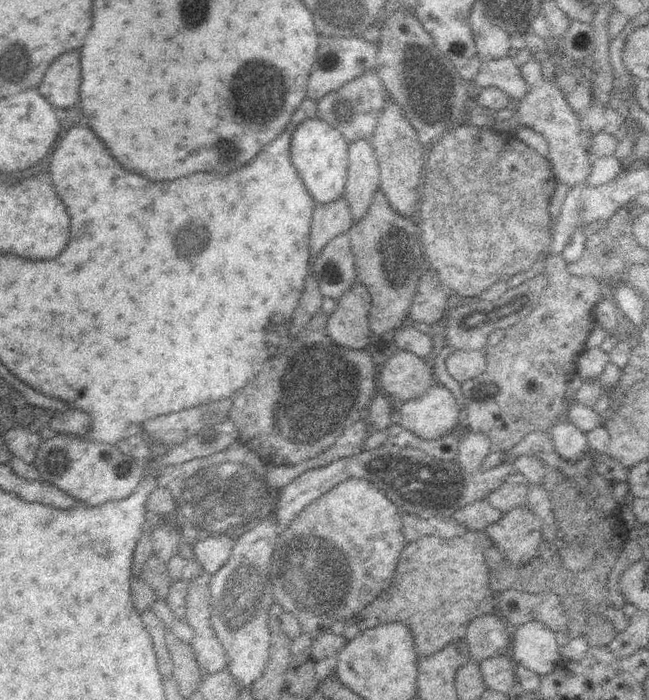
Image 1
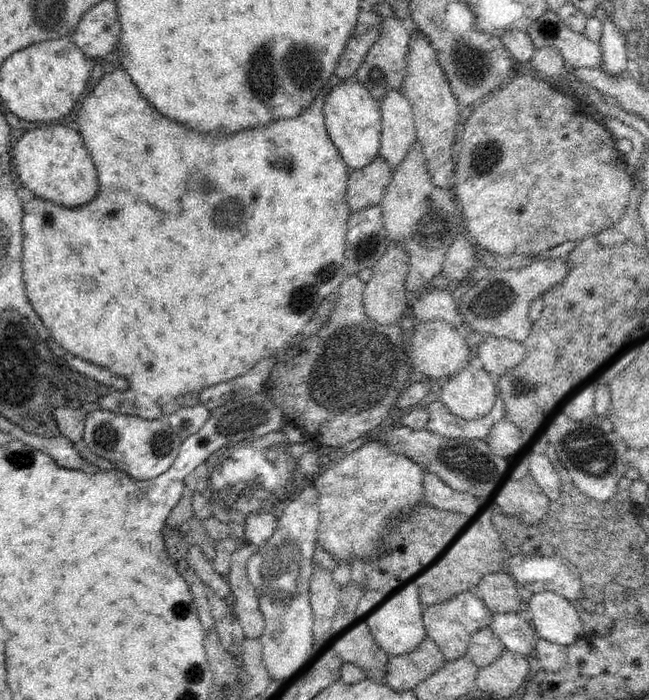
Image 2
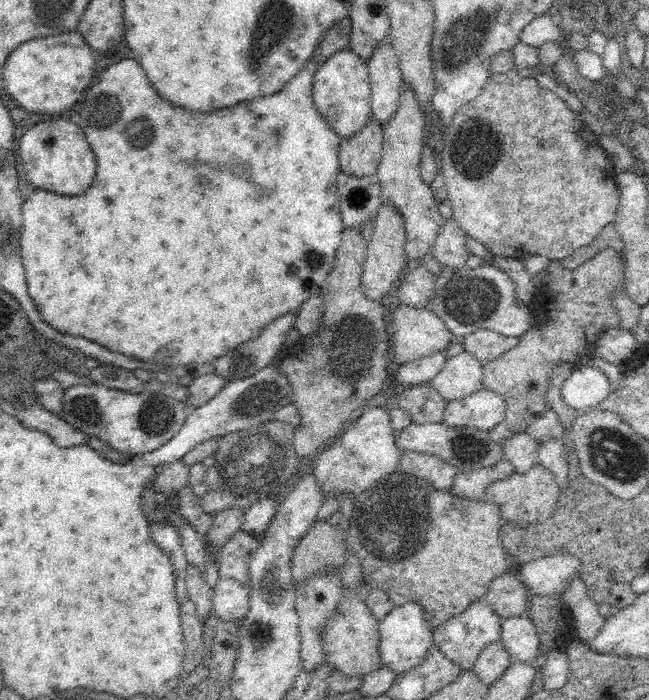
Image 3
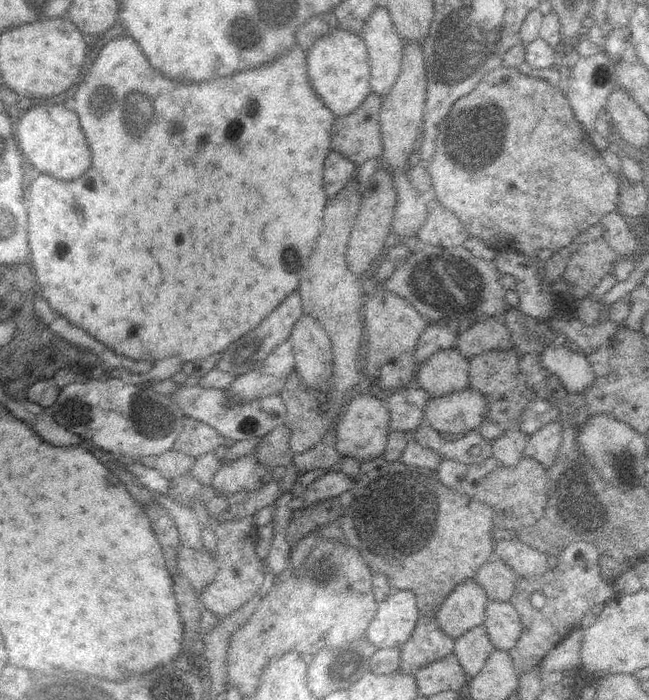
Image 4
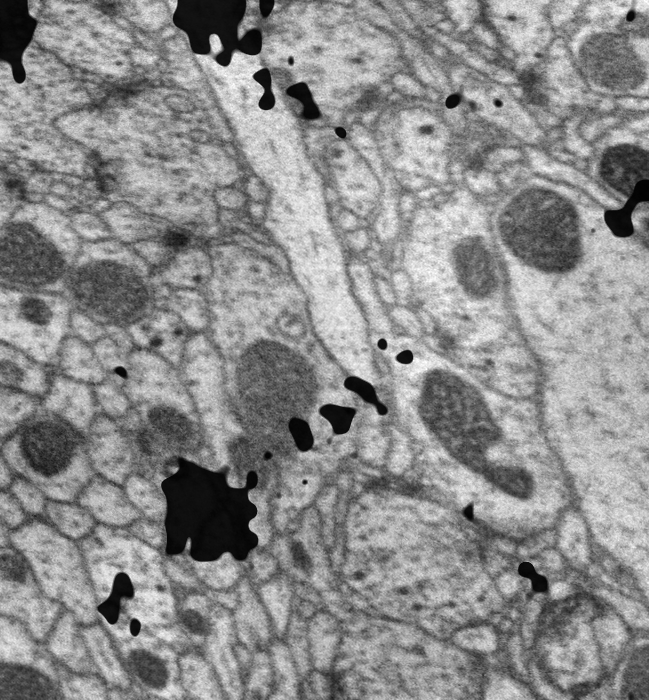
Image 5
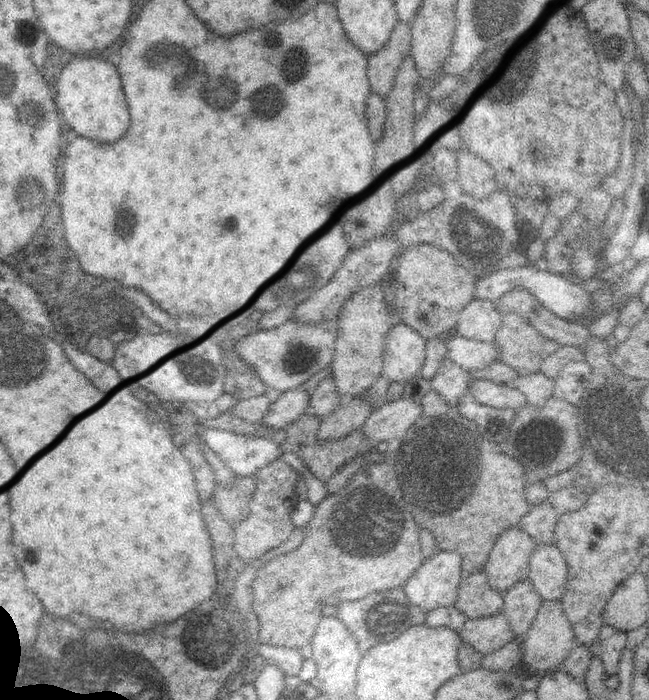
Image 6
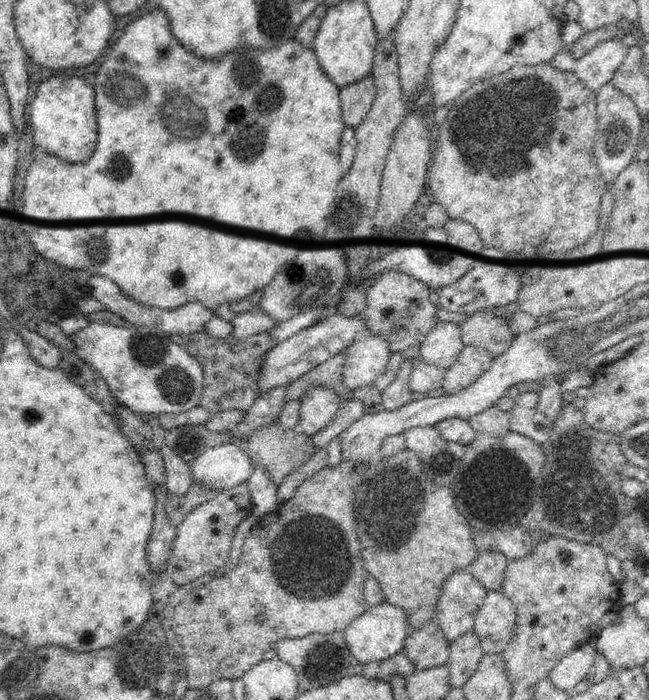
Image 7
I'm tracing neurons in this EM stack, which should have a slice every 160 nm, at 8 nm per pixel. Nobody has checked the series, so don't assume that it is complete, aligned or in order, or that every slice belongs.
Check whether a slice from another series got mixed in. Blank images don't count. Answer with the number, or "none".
5

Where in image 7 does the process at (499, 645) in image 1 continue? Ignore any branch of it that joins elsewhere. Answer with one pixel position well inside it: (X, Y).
(491, 569)

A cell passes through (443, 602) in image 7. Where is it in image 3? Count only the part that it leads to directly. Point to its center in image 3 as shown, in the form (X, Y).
(462, 638)

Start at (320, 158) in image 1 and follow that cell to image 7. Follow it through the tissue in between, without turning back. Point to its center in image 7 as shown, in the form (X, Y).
(346, 45)

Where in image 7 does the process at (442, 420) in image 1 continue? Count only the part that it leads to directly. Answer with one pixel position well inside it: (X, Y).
(443, 348)

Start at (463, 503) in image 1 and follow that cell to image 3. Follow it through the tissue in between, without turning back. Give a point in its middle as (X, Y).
(465, 447)

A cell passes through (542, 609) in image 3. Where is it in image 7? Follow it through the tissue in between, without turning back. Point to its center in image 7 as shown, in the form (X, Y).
(560, 593)

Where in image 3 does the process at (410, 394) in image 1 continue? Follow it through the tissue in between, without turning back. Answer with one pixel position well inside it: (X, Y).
(418, 332)

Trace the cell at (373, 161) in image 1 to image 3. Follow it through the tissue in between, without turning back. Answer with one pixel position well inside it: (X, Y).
(384, 69)

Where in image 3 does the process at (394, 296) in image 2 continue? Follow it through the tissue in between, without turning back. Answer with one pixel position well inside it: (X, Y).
(386, 260)

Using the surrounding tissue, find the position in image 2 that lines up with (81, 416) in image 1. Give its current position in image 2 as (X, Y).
(125, 400)

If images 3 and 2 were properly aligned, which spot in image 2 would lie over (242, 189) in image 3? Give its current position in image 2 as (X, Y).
(243, 203)

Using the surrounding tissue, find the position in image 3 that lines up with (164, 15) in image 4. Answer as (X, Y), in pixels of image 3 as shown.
(172, 22)

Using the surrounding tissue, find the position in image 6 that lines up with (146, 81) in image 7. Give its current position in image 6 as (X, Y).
(170, 42)

